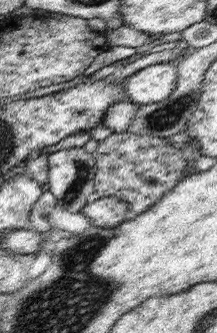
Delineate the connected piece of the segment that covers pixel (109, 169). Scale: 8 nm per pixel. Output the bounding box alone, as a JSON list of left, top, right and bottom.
[89,132,187,220]

